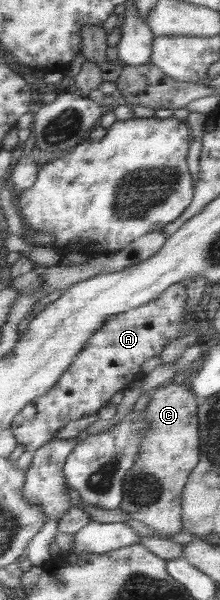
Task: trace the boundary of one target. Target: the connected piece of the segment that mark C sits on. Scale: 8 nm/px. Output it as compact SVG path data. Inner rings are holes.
M168 382L152 392L154 398L144 409L144 419L148 421L148 428L142 437L141 453L138 453L137 461L134 461L134 465L131 466L131 475L127 475L127 487L122 487L123 491L127 491L127 499L122 499L120 508L130 515L130 519L142 521L155 533L169 536L183 531L182 491L200 458L198 428L200 400L191 390L187 391L187 389L181 383L175 385Z

